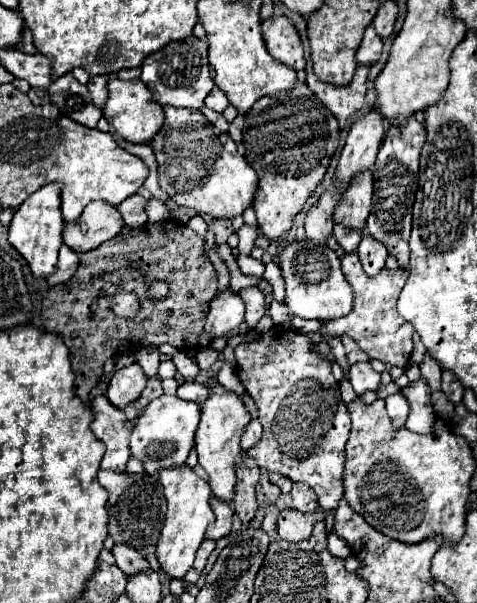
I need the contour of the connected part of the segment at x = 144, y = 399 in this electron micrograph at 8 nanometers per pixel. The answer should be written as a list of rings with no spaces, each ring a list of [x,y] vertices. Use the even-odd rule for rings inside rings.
[[[151,377],[149,381],[147,381],[147,385],[145,385],[145,389],[143,389],[143,393],[141,393],[141,397],[139,397],[139,403],[141,403],[141,409],[149,403],[149,399],[153,399],[153,397],[161,397],[163,395],[163,387],[161,387],[161,381],[157,379],[157,377]]]

